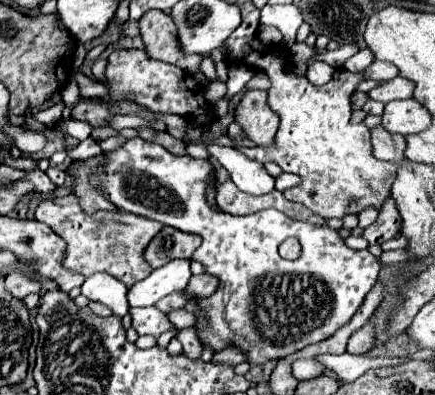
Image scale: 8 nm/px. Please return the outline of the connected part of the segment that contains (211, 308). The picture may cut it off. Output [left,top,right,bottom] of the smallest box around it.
[91,137,381,365]

